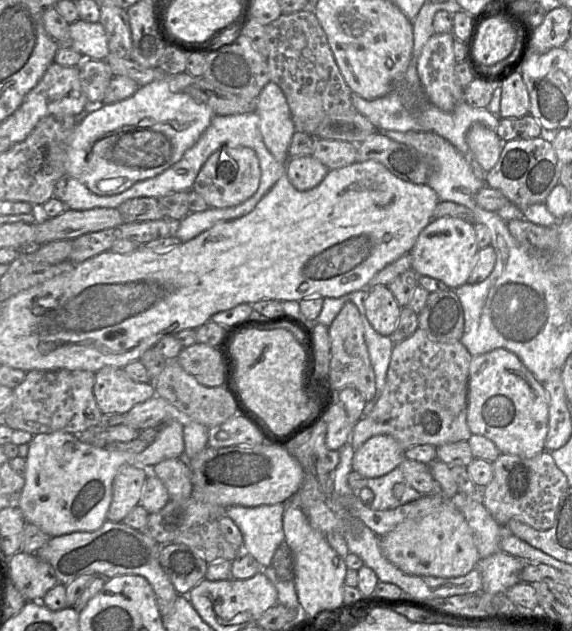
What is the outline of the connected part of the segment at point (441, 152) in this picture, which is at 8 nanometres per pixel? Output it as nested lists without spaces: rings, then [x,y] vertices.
[[[379,130],[383,135],[397,142],[414,147],[431,165],[431,173],[426,184],[430,186],[438,195],[439,200],[452,201],[475,210],[476,192],[485,186],[485,181],[479,179],[473,172],[470,163],[471,153],[461,154],[448,140],[442,136],[427,131],[394,131]]]

